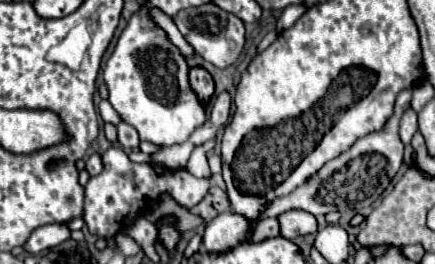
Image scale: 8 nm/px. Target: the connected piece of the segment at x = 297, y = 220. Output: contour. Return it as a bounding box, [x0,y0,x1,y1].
[277,209,317,239]

